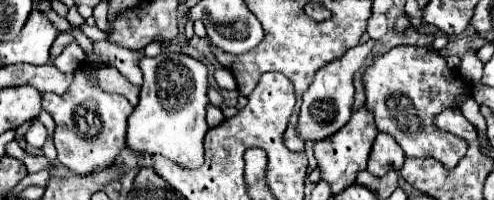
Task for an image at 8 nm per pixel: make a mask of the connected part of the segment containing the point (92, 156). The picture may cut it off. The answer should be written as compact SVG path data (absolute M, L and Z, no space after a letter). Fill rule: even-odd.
M84 64L74 72L74 82L70 84L68 92L62 96L44 94L42 106L52 114L56 122L54 130L54 146L58 150L58 162L76 174L92 174L108 168L120 150L126 146L126 120L134 110L130 102L120 94L106 94L98 88L96 80L92 78L94 66ZM92 114L98 122L92 128Z

